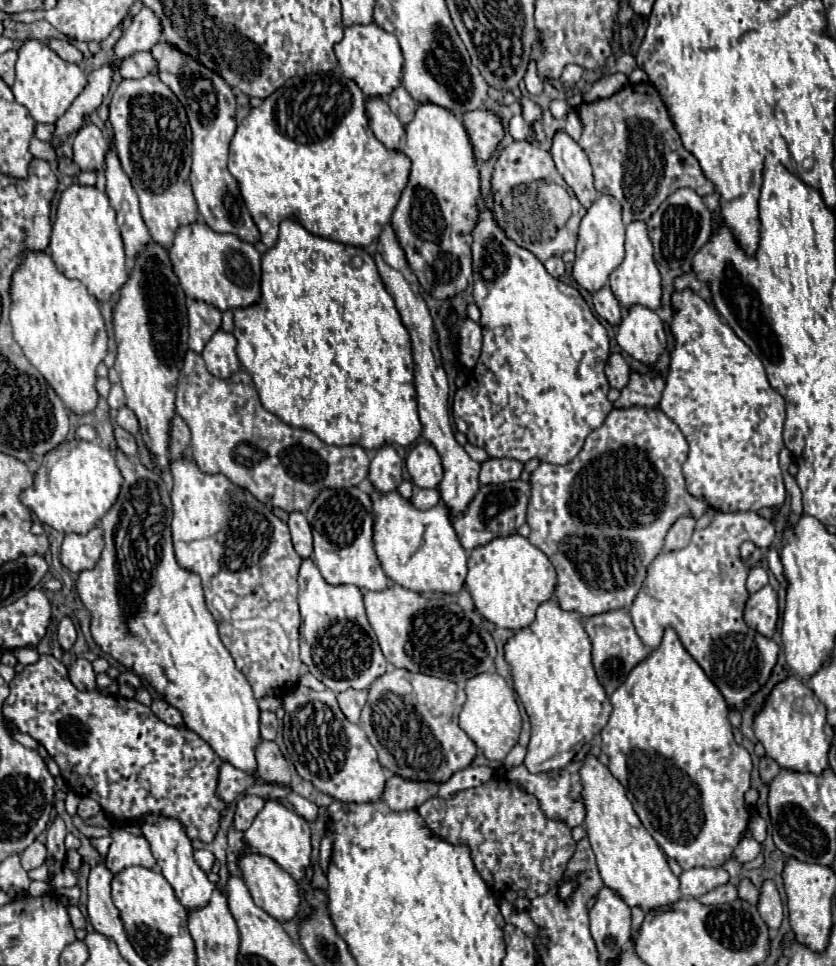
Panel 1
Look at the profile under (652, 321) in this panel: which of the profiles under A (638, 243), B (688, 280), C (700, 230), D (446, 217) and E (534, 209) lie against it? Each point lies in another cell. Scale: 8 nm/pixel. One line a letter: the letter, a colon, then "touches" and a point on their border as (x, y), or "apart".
A: touches (640, 304)
B: apart
C: apart
D: apart
E: apart

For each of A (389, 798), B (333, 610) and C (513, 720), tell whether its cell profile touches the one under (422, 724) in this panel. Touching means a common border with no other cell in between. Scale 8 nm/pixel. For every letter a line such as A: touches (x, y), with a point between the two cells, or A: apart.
A: touches (414, 778)
B: touches (379, 676)
C: touches (461, 727)

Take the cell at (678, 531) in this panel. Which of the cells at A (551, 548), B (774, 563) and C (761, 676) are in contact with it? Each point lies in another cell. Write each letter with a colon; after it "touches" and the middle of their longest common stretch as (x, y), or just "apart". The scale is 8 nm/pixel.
A: touches (673, 523)
B: apart
C: touches (681, 547)

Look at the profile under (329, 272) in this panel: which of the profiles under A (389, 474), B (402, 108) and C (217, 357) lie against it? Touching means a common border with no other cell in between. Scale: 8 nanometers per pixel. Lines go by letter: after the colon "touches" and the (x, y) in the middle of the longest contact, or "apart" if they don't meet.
A: touches (386, 443)
B: apart
C: touches (235, 349)

